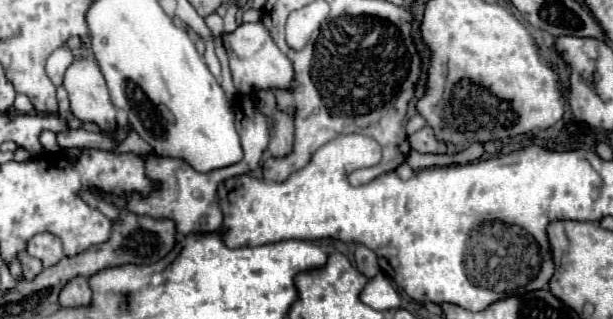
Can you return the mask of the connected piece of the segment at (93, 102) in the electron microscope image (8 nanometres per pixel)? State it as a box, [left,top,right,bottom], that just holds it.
[63,57,115,133]

